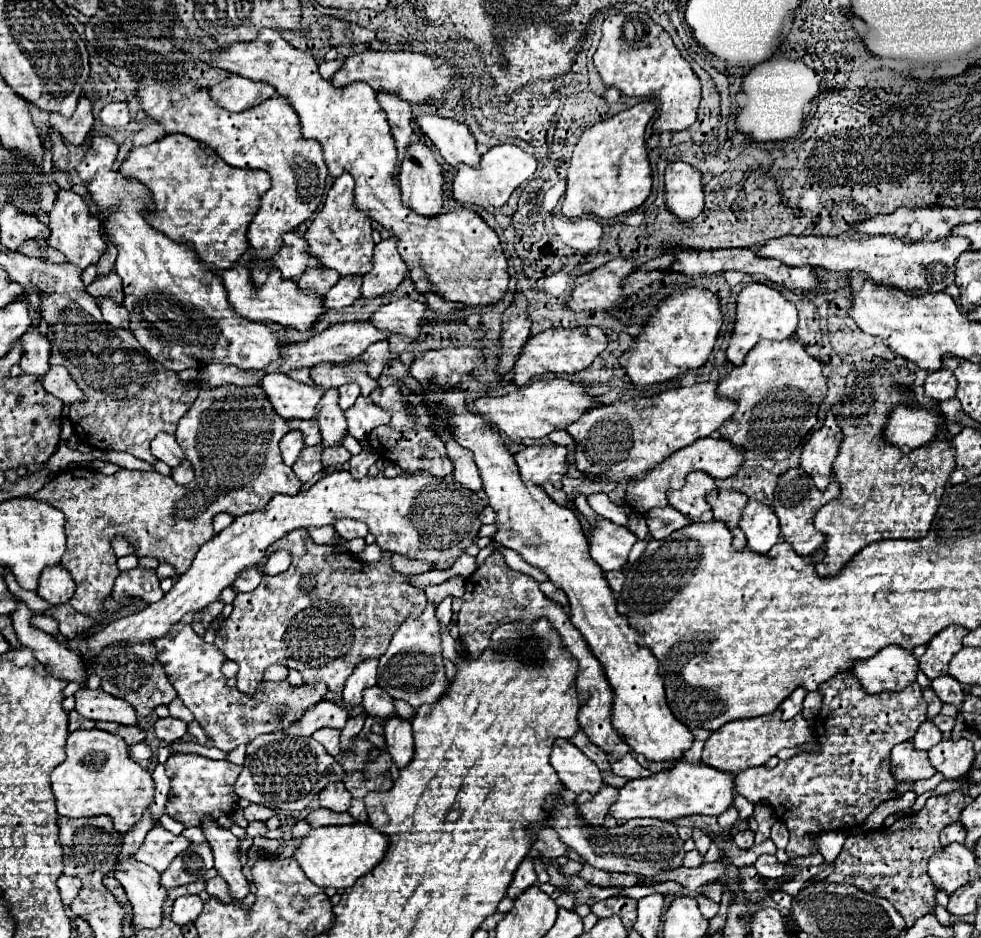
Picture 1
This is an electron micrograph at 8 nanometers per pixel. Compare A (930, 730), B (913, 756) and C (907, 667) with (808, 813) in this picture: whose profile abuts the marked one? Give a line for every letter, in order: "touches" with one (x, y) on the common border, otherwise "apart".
A: touches (917, 729)
B: touches (890, 759)
C: touches (878, 692)

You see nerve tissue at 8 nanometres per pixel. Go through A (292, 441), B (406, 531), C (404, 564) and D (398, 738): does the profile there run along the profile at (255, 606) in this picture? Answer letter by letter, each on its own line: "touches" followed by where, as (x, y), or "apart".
A: apart
B: touches (286, 534)
C: touches (395, 569)
D: apart

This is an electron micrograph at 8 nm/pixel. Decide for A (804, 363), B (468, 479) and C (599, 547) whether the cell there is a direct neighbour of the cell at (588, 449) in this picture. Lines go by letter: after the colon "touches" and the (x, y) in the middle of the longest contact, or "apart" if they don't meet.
A: touches (725, 398)
B: apart
C: apart

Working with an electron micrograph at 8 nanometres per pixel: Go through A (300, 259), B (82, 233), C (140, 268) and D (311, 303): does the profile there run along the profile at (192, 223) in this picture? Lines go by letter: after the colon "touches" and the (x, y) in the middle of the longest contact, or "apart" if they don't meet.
A: apart
B: apart
C: touches (160, 230)
D: touches (229, 267)

